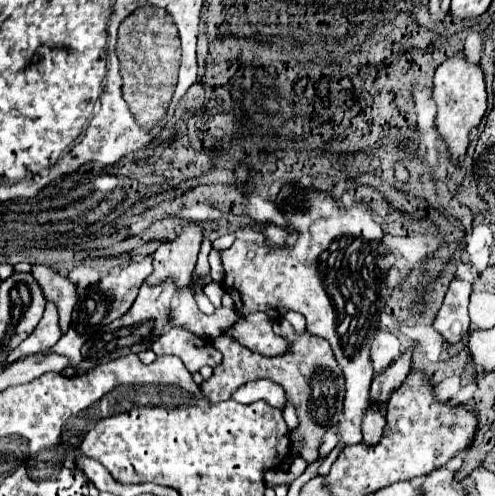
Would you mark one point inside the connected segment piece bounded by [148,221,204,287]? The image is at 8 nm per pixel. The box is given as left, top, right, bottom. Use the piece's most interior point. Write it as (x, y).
(176, 258)

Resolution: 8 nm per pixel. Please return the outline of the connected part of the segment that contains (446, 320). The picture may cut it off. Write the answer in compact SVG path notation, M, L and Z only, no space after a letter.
M452 279L446 291L444 303L432 323L432 327L444 337L448 345L456 345L470 329L468 317L468 297L470 297L470 283L466 279Z

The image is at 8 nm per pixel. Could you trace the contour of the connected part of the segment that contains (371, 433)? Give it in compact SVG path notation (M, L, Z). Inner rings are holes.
M368 407L366 417L364 417L364 421L362 421L364 441L368 441L368 443L378 443L384 425L386 425L386 419L384 419L384 413L380 413L380 407L376 407L376 409Z

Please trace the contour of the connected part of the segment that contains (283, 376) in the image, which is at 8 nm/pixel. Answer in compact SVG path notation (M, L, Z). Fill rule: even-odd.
M278 319L274 323L274 331L288 339L288 353L280 357L264 357L258 355L244 345L238 345L234 337L228 333L222 333L212 343L214 347L224 355L222 365L214 367L214 373L208 381L202 383L202 393L206 393L214 403L230 399L232 393L242 387L242 383L254 381L254 379L272 379L278 381L286 389L288 401L292 401L298 407L298 421L300 421L300 433L292 435L292 439L302 439L300 453L306 463L314 463L318 459L318 449L322 443L324 433L328 427L338 425L338 419L342 415L342 399L344 399L344 375L340 365L334 359L334 353L330 349L330 343L322 337L310 335L310 333L294 333L290 323L286 319Z

